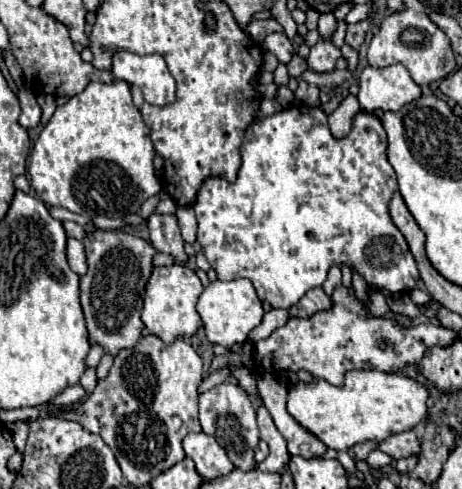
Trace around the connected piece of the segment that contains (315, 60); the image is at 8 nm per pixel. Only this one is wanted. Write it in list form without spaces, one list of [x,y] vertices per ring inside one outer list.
[[[330,39],[318,41],[312,49],[310,49],[310,57],[308,57],[308,69],[316,71],[316,73],[330,73],[334,71],[334,65],[340,57],[340,49],[332,45]]]

